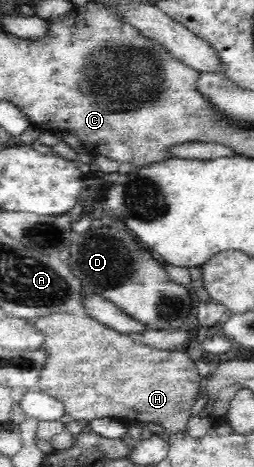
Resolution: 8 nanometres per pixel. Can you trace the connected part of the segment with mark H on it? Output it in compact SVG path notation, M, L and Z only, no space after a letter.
M73 313L73 314L51 314L51 316L41 317L34 320L36 326L39 330L43 331L45 334L45 342L43 348L49 353L50 359L48 360L48 365L46 369L43 370L39 383L36 387L40 393L46 394L47 396L57 398L61 402L64 402L65 408L69 416L74 418L82 423L89 424L92 420L97 420L100 418L113 419L114 421L120 422L154 422L162 425L166 432L179 432L186 430L186 424L191 416L191 408L193 404L198 399L198 396L201 392L200 386L202 378L198 375L197 369L195 367L195 360L191 358L185 352L179 350L170 351L170 350L159 350L150 344L145 342L139 342L139 340L133 338L129 335L124 335L116 330L113 330L111 327L101 324L98 320L89 317L84 313Z

